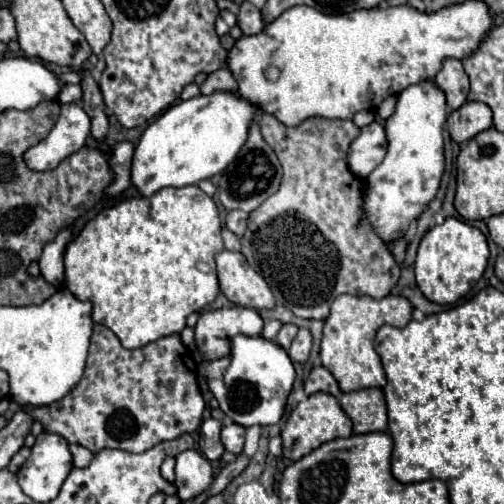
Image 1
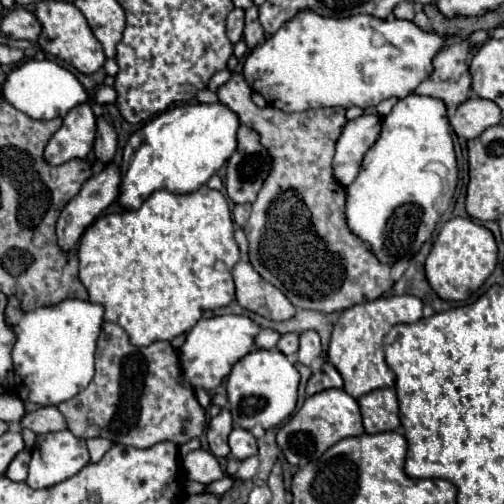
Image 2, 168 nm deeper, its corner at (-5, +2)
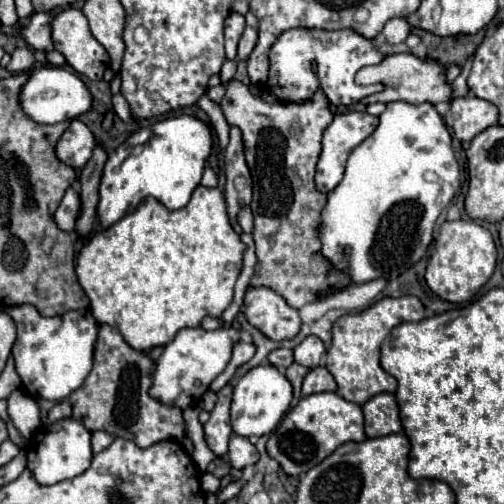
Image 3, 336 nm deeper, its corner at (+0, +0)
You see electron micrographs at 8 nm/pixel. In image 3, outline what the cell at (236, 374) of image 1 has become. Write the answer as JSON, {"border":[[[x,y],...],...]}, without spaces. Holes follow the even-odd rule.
{"border":[[[257,365],[249,369],[239,383],[233,387],[233,401],[231,401],[231,427],[241,437],[251,435],[267,435],[275,429],[275,425],[283,419],[289,411],[293,399],[293,387],[289,379],[275,367],[275,365]]]}

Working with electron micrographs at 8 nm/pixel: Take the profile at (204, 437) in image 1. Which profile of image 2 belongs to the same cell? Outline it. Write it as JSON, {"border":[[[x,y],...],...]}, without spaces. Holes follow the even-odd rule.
{"border":[[[222,409],[218,417],[210,419],[208,429],[206,429],[206,439],[208,439],[208,445],[216,457],[226,457],[230,453],[228,435],[230,435],[232,427],[234,427],[232,415],[228,409]]]}

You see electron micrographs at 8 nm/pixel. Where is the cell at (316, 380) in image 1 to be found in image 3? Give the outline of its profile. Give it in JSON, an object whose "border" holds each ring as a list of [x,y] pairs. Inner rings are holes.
{"border":[[[315,367],[303,379],[303,395],[313,395],[321,391],[337,391],[337,383],[325,367]]]}

